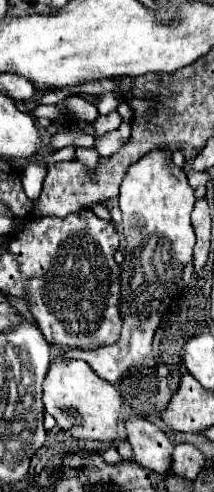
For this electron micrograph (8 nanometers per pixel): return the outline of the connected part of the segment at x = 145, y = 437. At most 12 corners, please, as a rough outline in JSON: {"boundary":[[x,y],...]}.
{"boundary":[[126,419],[136,463],[158,473],[170,469],[174,445],[154,423]]}

